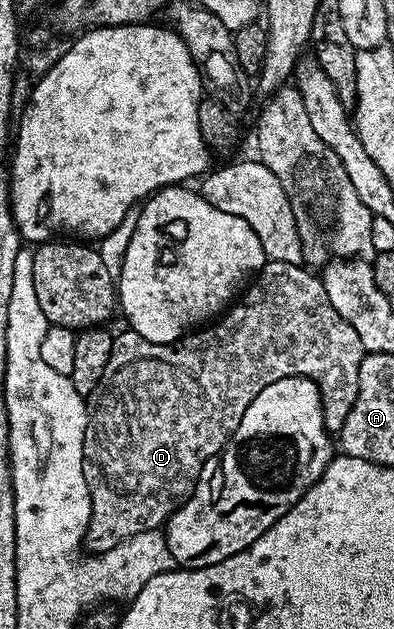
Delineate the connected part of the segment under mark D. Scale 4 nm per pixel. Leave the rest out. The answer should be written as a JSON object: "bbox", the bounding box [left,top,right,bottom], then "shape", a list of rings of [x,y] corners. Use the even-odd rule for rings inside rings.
{"bbox":[82,261,366,554],"shape":[[[268,261],[264,268],[255,274],[254,280],[247,286],[246,292],[239,298],[238,303],[233,304],[219,320],[209,324],[207,327],[197,328],[191,335],[181,337],[179,342],[174,345],[150,343],[146,339],[142,339],[142,335],[131,331],[123,331],[124,333],[120,334],[117,332],[115,334],[112,358],[110,363],[106,363],[105,373],[102,375],[95,392],[90,397],[86,439],[82,447],[82,463],[84,464],[86,483],[90,491],[90,503],[92,504],[90,523],[88,524],[83,543],[83,548],[89,554],[105,553],[118,543],[122,543],[134,535],[145,533],[151,529],[159,530],[167,522],[168,518],[172,516],[172,512],[192,496],[196,489],[196,484],[200,482],[201,471],[234,435],[234,431],[238,427],[246,407],[250,407],[250,403],[254,403],[254,399],[258,399],[258,395],[266,387],[270,387],[270,383],[278,383],[278,379],[308,377],[311,381],[316,382],[316,386],[320,388],[320,398],[324,408],[324,425],[328,429],[329,434],[339,434],[341,427],[346,423],[346,417],[350,415],[350,411],[356,402],[356,396],[358,395],[358,367],[366,354],[362,343],[355,339],[349,339],[349,341],[324,341],[324,336],[328,332],[336,333],[339,329],[342,329],[341,320],[340,316],[334,311],[330,299],[323,293],[323,280],[317,274],[315,277],[314,274],[307,273],[307,271],[312,272],[300,265],[291,265],[281,261]]]}

